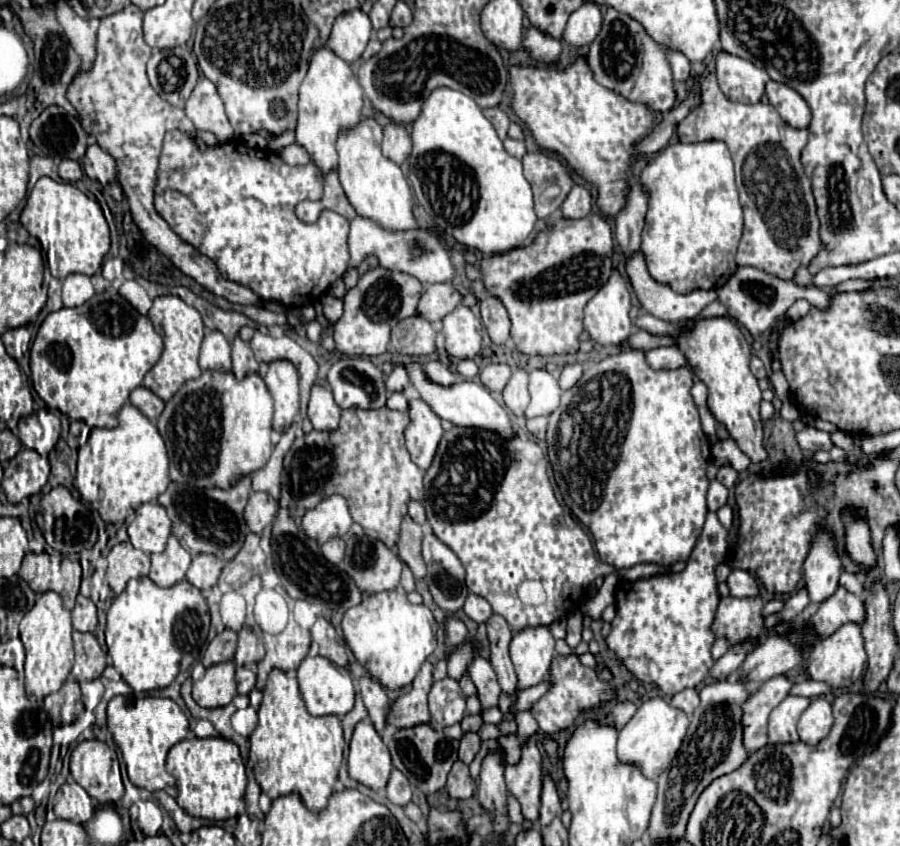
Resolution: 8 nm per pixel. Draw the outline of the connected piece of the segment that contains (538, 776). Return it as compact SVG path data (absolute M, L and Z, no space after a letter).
M538 735L530 743L520 743L520 761L506 765L504 779L508 791L522 805L522 815L528 821L538 819L540 789L542 789L542 753L538 749Z

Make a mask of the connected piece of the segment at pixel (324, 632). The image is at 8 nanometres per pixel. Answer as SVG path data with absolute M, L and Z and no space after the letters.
M318 617L318 621L312 625L312 639L320 645L320 655L336 663L338 667L344 667L350 671L348 655L346 655L346 643L344 639L336 633L332 623L328 623L324 617Z

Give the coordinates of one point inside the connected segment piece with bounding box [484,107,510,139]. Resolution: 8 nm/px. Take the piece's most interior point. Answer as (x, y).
(498, 118)

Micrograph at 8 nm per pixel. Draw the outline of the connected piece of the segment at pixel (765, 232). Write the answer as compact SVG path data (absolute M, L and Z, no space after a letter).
M708 73L702 79L702 103L686 119L678 123L678 137L682 143L702 143L702 141L724 141L730 149L736 167L736 185L740 191L740 203L744 207L744 235L738 245L736 263L756 267L778 279L792 281L800 267L808 267L810 261L822 249L822 237L818 235L818 215L816 201L812 195L810 177L804 173L800 155L808 143L808 129L790 127L770 103L742 105L732 103L720 91L716 75Z

